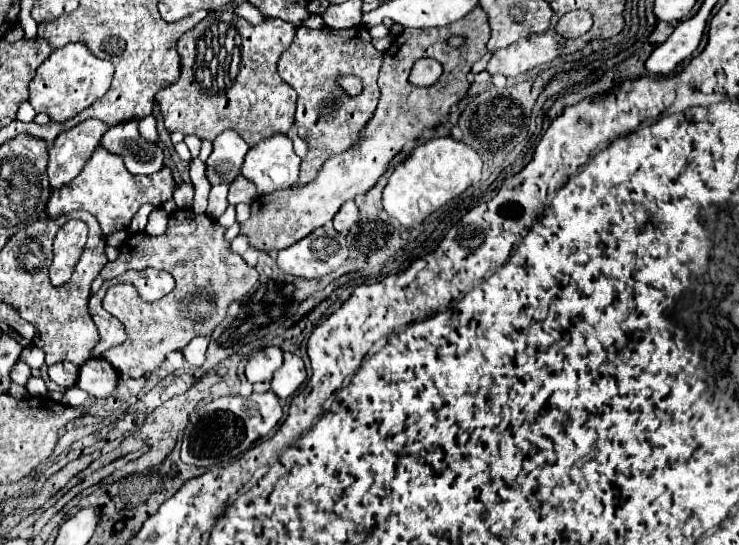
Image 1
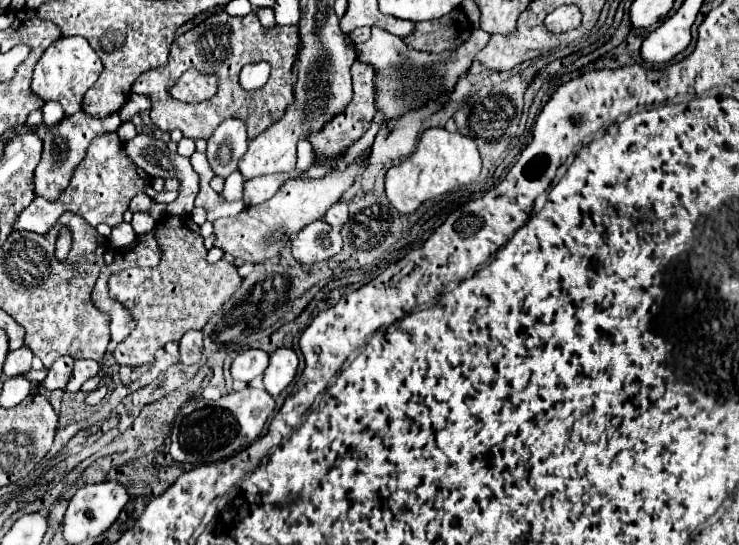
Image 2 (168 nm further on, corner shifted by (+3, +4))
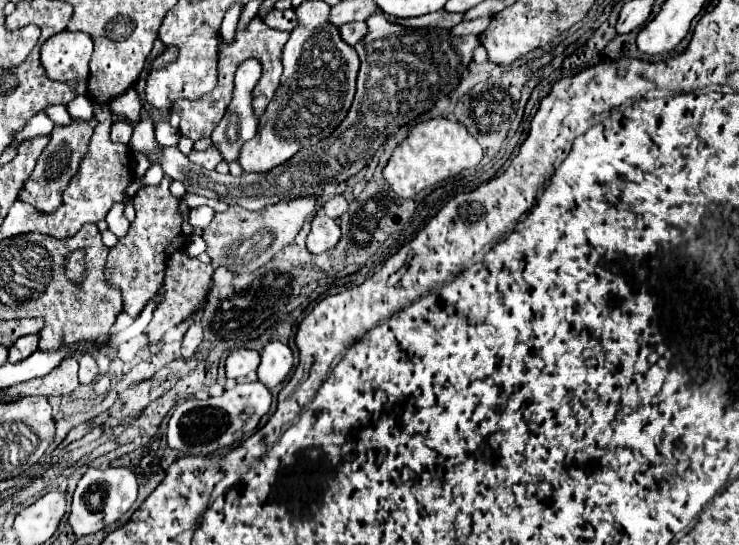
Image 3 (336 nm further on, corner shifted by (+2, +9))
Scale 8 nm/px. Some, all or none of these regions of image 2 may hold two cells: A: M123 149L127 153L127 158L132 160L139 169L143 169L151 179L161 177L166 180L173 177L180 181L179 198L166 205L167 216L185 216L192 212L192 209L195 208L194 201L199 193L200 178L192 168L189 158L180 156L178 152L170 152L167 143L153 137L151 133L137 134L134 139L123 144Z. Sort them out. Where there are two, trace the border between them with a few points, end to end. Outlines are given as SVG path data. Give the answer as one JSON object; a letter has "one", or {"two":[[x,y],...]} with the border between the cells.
{"A":"one"}

